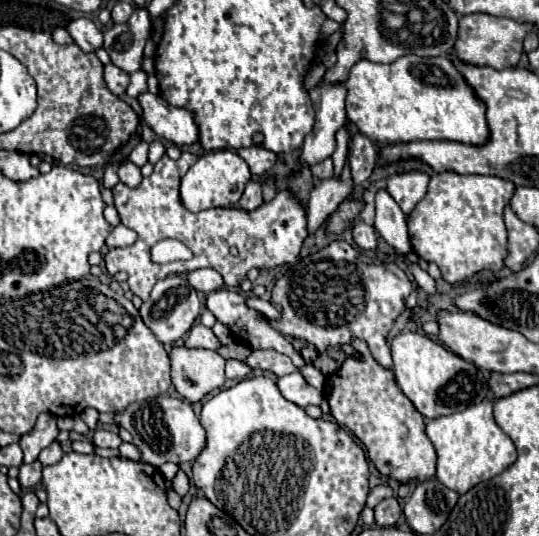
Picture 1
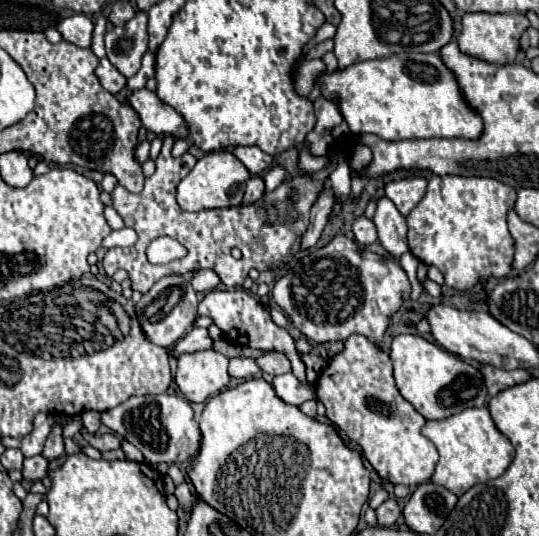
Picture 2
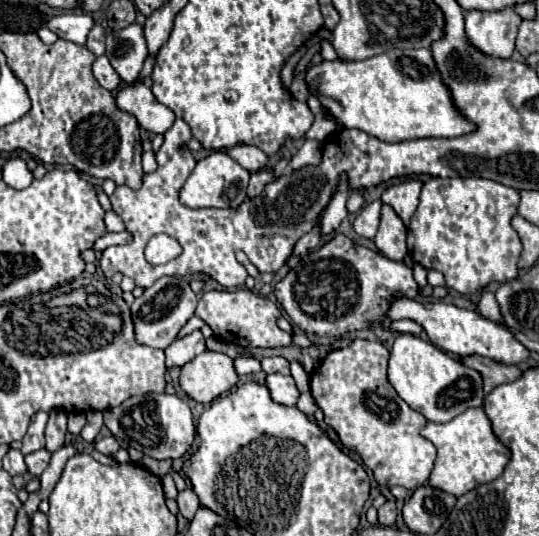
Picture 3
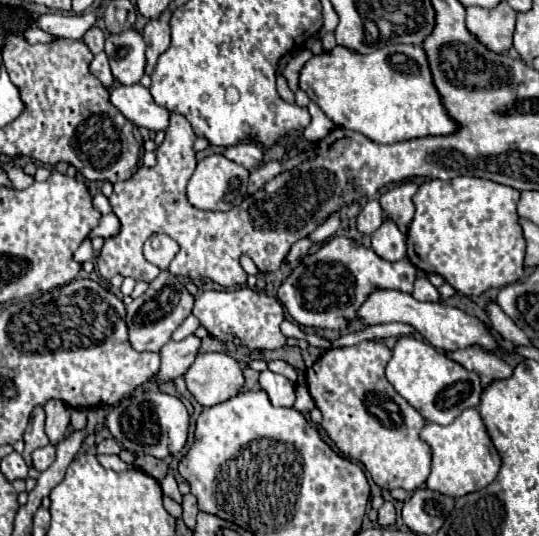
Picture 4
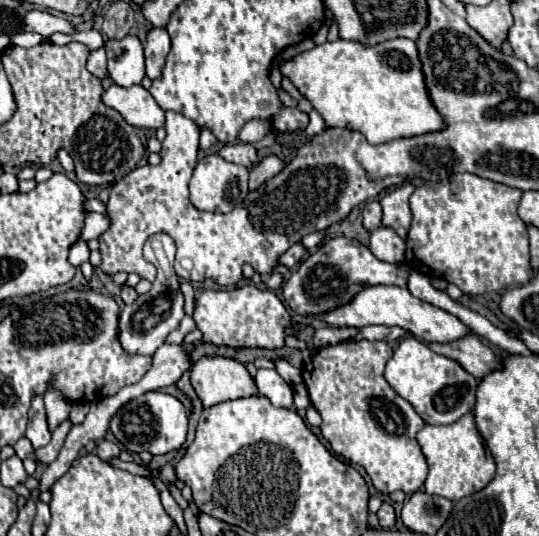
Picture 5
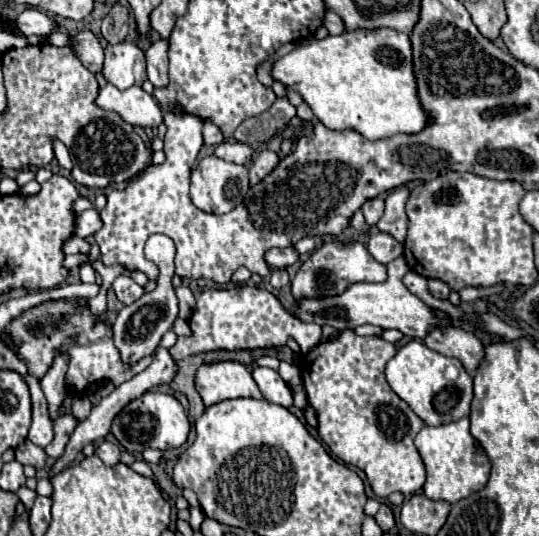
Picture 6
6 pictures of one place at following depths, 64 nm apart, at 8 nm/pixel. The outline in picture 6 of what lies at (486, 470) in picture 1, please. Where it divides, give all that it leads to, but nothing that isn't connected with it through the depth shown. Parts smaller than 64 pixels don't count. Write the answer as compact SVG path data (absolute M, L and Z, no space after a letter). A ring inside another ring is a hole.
M468 418L448 422L448 424L436 426L436 428L424 426L418 432L414 444L426 466L424 494L430 500L444 500L444 502L456 504L486 486L488 476L490 476L490 462L488 462L488 456L484 454L484 450L472 438Z

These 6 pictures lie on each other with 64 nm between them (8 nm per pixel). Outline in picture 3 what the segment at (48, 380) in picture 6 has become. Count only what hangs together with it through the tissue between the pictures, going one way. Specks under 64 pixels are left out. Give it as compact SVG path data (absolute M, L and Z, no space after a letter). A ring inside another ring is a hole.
M52 408L48 412L48 424L46 424L46 450L56 452L58 448L64 446L64 436L66 436L66 412L62 408Z

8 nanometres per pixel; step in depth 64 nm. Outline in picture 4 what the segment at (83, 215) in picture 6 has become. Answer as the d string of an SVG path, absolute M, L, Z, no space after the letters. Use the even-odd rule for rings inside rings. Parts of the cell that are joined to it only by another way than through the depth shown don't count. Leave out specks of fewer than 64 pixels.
M106 214L100 218L100 224L96 224L96 228L92 228L88 238L93 239L96 236L106 236L106 234L116 234L120 228L120 222L114 214Z

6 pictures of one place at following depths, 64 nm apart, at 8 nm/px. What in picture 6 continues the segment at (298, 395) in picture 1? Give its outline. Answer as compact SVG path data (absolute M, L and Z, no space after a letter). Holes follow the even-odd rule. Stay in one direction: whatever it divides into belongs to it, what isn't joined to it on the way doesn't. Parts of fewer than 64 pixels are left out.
M256 366L252 370L252 378L256 380L258 388L262 390L264 398L268 402L274 402L274 404L280 404L284 408L292 406L292 392L288 388L288 384L284 384L284 380L280 378L280 374L276 370L270 370L270 368L260 368Z

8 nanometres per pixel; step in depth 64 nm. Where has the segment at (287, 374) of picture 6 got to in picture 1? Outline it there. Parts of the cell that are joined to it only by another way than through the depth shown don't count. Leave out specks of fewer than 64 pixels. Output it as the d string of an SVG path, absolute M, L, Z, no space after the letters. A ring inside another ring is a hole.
M254 350L248 358L246 358L248 366L254 370L264 370L264 372L272 372L276 376L284 376L290 372L296 372L298 368L292 364L292 360L276 350Z

